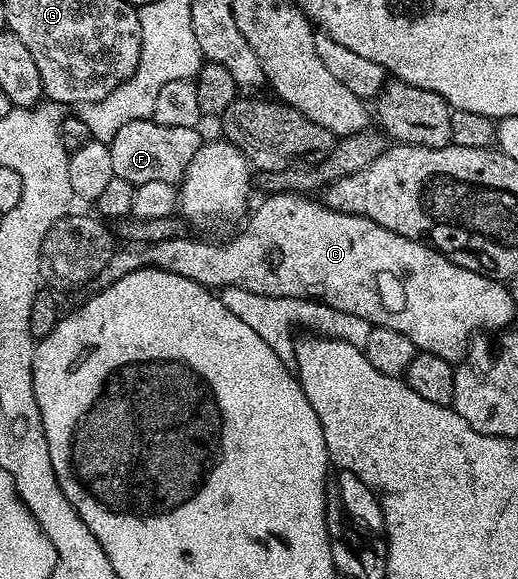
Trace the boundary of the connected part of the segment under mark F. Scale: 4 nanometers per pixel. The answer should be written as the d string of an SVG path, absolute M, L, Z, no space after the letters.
M130 120L117 130L109 143L109 155L113 157L113 174L125 178L125 182L137 185L141 182L169 182L178 185L189 170L189 162L205 143L199 128L189 126L161 126L156 120Z

